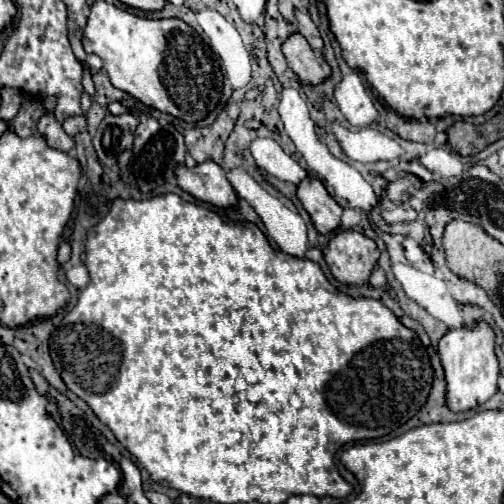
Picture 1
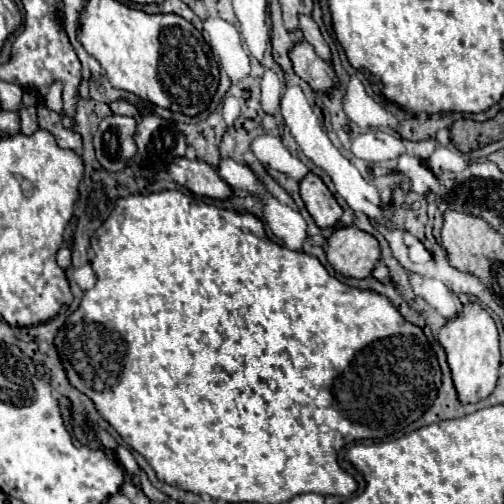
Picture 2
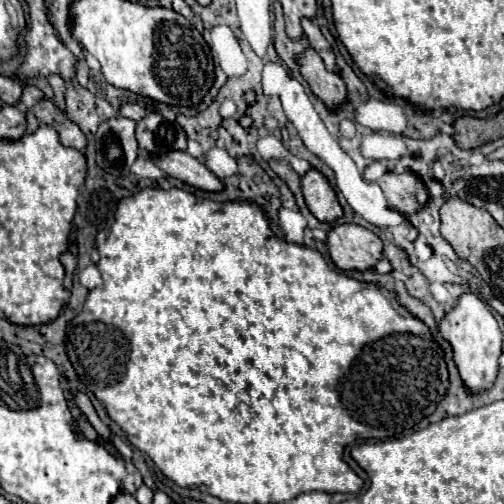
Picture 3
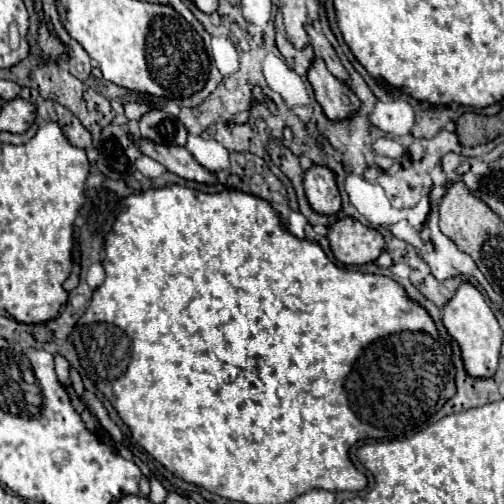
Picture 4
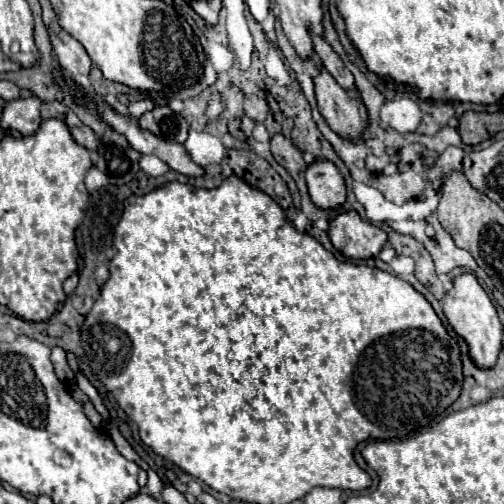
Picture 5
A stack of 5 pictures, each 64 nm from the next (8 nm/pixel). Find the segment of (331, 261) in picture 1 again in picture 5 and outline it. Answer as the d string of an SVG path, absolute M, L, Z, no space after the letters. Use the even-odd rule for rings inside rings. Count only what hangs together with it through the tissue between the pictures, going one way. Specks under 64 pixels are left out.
M354 210L342 212L330 222L328 238L348 260L374 258L386 244L386 232L370 222L364 222Z

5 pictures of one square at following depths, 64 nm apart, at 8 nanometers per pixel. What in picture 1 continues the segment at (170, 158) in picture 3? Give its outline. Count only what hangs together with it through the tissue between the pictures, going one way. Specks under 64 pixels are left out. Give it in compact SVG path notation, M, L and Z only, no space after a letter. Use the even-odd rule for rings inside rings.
M202 162L194 168L180 166L176 168L178 184L184 192L192 194L196 200L212 204L216 208L236 208L238 194L230 180L226 178L226 170L216 162Z

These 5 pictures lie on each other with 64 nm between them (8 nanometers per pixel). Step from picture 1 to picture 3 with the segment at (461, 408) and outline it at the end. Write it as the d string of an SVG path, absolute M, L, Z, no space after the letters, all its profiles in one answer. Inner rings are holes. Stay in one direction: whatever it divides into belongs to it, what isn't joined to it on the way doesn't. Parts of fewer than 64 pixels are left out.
M476 294L460 296L458 304L442 318L440 334L452 346L452 358L464 388L470 394L490 390L498 376L498 358L502 354L502 332L488 306Z

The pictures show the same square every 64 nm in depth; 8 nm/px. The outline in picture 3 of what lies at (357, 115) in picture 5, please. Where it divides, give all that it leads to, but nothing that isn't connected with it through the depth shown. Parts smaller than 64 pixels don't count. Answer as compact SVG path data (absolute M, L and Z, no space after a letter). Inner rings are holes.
M306 48L304 52L300 52L298 70L300 70L302 78L308 82L308 86L312 88L312 92L330 110L334 110L346 98L346 86L344 86L342 78L336 72L326 70L324 62L312 48Z

